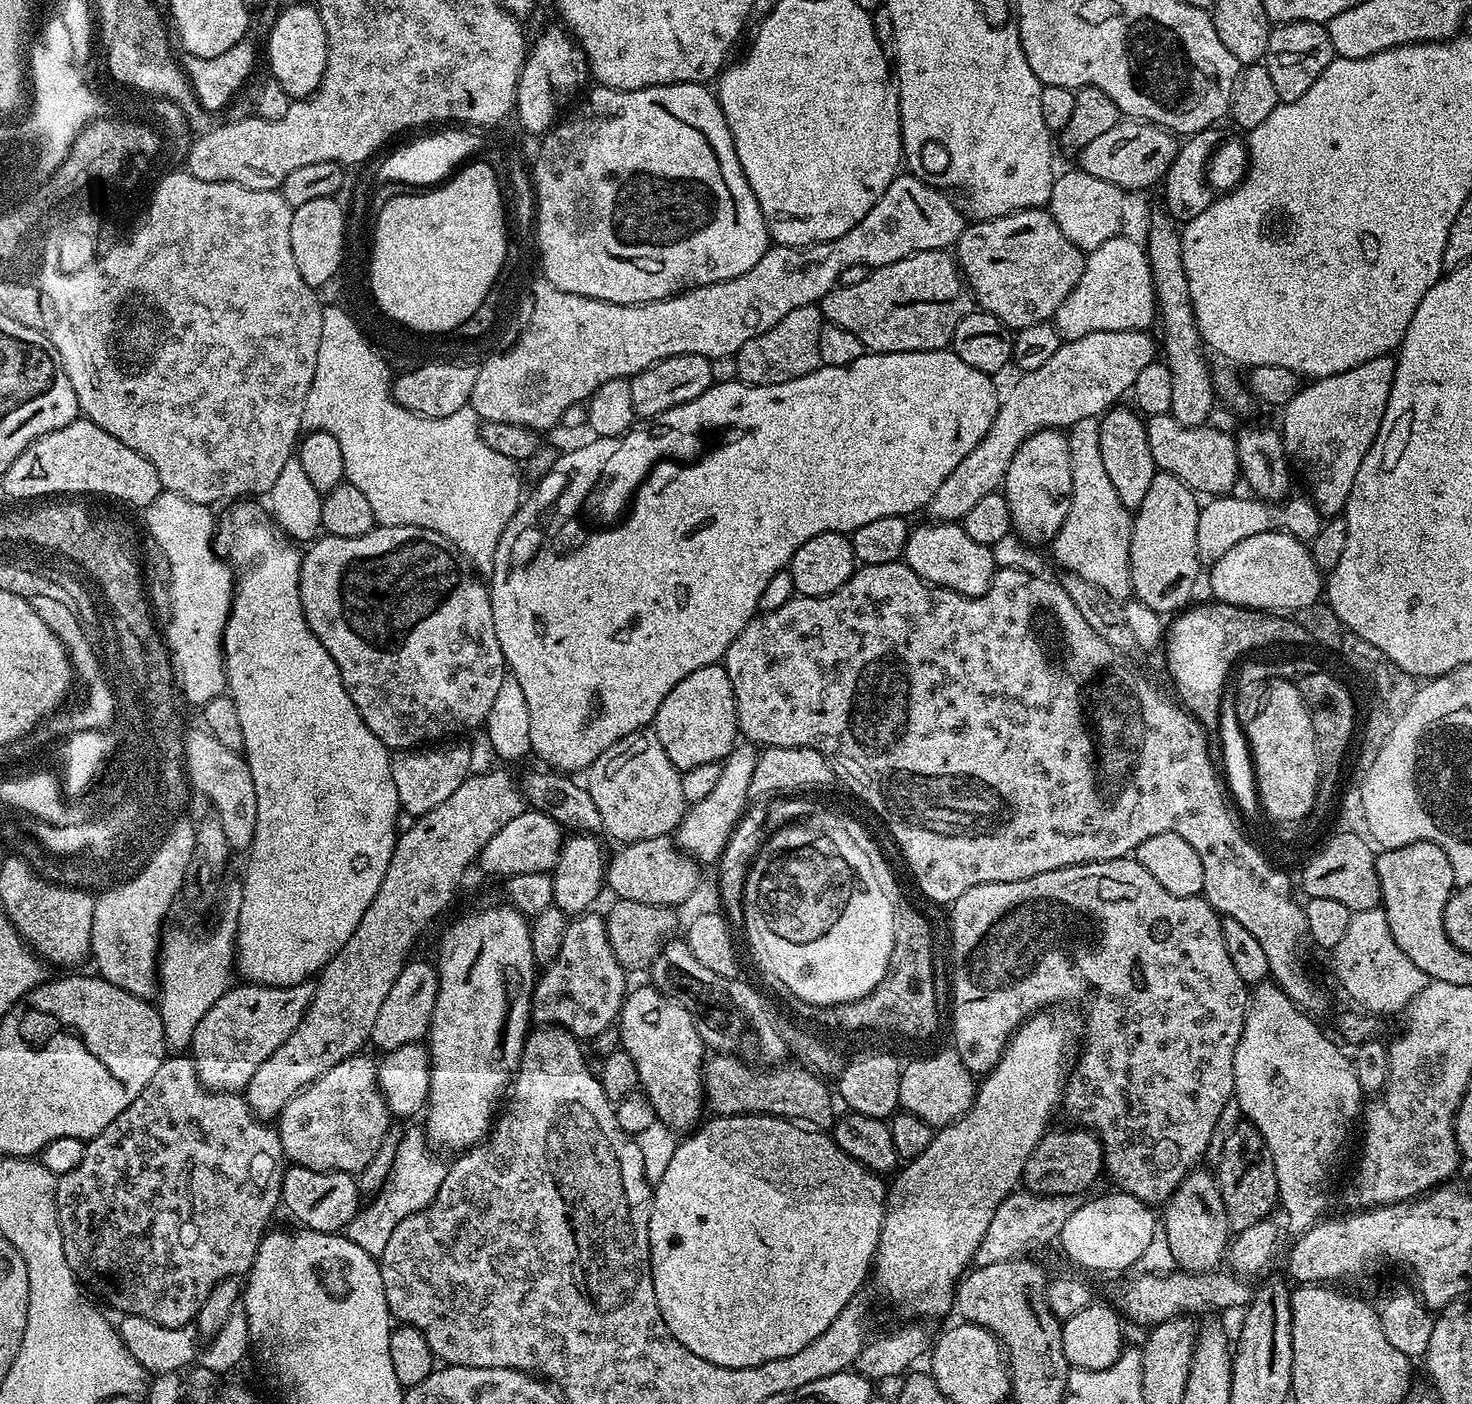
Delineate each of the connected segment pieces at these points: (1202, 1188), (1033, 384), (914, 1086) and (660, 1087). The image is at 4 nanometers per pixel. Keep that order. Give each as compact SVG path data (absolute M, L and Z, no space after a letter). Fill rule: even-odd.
M1193 1170L1181 1184L1176 1185L1174 1194L1163 1205L1162 1229L1170 1244L1175 1267L1193 1274L1212 1270L1225 1259L1230 1243L1228 1215L1222 1202L1220 1188L1211 1171Z
M1106 330L1105 332L1086 334L1082 338L1064 340L1060 348L1054 350L1053 356L1044 365L1038 366L1038 370L1033 372L1023 373L1023 376L1017 379L1016 385L1003 394L990 430L986 430L982 442L978 442L978 446L974 446L974 450L970 450L970 454L966 454L966 458L962 458L962 462L958 462L958 466L954 466L954 470L950 470L950 474L946 474L942 486L938 486L938 490L934 490L926 509L927 515L932 515L929 517L936 522L963 521L966 513L978 501L986 498L986 494L997 491L1003 485L1010 458L1014 458L1018 446L1022 446L1022 442L1026 438L1030 438L1038 430L1046 430L1047 428L1067 430L1072 427L1074 422L1082 422L1082 418L1103 416L1109 408L1119 401L1116 399L1123 392L1124 395L1131 393L1134 378L1138 378L1142 366L1151 364L1157 359L1158 340L1157 337L1155 340L1151 336L1152 334L1148 330L1142 332Z
M948 1050L932 1058L903 1065L900 1071L900 1108L922 1118L922 1122L931 1124L933 1129L939 1130L945 1124L952 1124L960 1116L968 1113L977 1087L973 1073L969 1072L960 1055L954 1050Z
M633 987L627 993L618 1019L618 1040L623 1052L630 1054L638 1066L640 1088L650 1098L657 1121L673 1130L692 1130L701 1119L700 1111L706 1108L706 1045L685 1008L663 996L656 987L647 987Z

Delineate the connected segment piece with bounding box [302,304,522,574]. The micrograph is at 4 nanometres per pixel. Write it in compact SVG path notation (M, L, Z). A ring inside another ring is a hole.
M332 304L322 307L322 342L318 342L318 366L314 366L314 382L310 386L310 394L306 394L306 406L302 410L302 429L305 433L325 432L334 434L338 446L342 446L342 462L344 463L344 475L347 483L358 486L362 494L366 494L370 506L374 509L374 518L377 525L383 526L389 522L393 524L405 524L406 526L418 526L426 530L434 530L442 534L442 538L451 540L465 557L474 565L477 573L491 573L494 566L494 554L498 542L504 536L504 531L508 523L514 518L516 511L520 509L522 503L522 492L520 496L520 472L517 461L505 458L502 454L490 450L486 442L480 438L464 438L464 434L428 434L426 432L426 417L414 414L406 410L392 397L392 381L394 379L393 369L388 367L383 356L374 347L373 341L368 340L360 333L358 325L352 321L352 316L344 308Z

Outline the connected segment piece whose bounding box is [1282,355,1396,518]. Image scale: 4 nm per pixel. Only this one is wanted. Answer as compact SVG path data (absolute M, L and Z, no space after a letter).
M1391 355L1370 358L1370 362L1362 362L1337 376L1322 376L1305 383L1300 391L1294 394L1294 398L1290 398L1290 402L1283 405L1284 451L1295 463L1297 460L1304 467L1304 472L1308 475L1307 499L1312 501L1313 508L1321 517L1331 518L1343 513L1350 498L1354 474L1358 474L1358 466L1362 466L1362 458L1366 458L1366 450L1370 450L1382 426L1395 369L1396 362Z

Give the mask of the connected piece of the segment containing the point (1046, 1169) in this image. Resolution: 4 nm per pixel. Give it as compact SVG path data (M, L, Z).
M1083 1126L1068 1127L1072 1128L1045 1132L1030 1158L1026 1158L1022 1184L1027 1191L1039 1196L1076 1196L1102 1176L1104 1147L1096 1133Z

